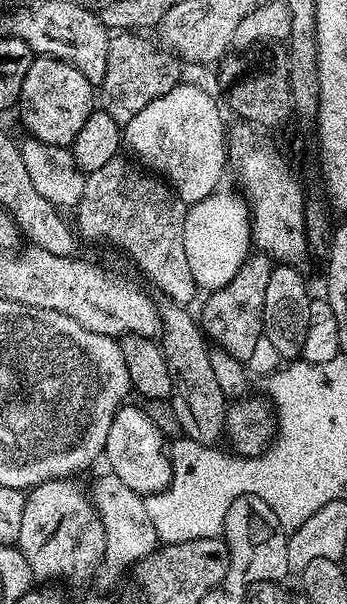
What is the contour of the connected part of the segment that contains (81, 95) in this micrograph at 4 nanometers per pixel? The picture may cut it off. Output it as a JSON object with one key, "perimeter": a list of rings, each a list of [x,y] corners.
{"perimeter":[[[48,56],[34,57],[21,89],[21,122],[32,137],[44,144],[72,147],[79,128],[87,124],[87,116],[95,109],[95,87],[69,62]]]}

